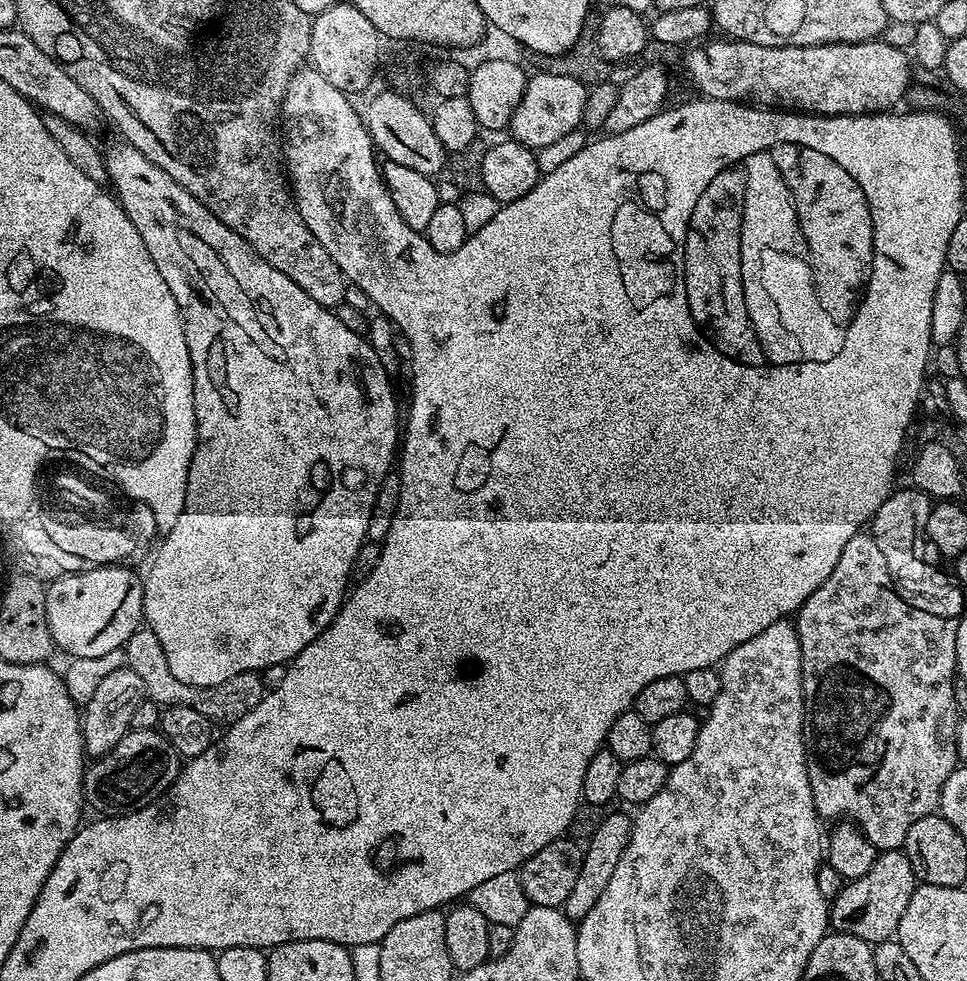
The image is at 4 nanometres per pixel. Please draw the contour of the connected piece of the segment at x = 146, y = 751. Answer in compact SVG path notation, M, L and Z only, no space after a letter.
M159 730L128 732L112 750L100 759L93 759L86 768L86 804L96 814L118 816L137 812L154 802L176 780L182 757Z

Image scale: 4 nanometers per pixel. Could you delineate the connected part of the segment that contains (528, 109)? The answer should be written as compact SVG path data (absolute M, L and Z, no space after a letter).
M533 71L528 76L528 85L512 115L511 139L533 150L548 148L564 140L577 127L581 127L588 88L578 78L566 78L566 74L546 74Z

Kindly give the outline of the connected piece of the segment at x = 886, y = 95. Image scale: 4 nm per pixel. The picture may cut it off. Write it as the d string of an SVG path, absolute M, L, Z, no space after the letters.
M731 38L709 39L699 46L692 46L688 52L688 72L694 83L700 87L699 95L709 100L734 100L749 106L771 108L773 110L795 110L801 114L815 114L817 116L862 116L874 112L886 112L897 107L896 104L905 99L910 87L910 56L905 49L890 46L882 38L854 42L853 44L823 44L822 46L758 46L750 42L742 42Z

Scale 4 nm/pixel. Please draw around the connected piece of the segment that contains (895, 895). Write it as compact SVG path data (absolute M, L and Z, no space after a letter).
M902 850L881 851L874 866L870 866L862 878L847 881L836 899L831 901L831 927L837 932L854 934L873 946L893 939L916 887L918 881L914 866L910 866L910 858L906 858Z

